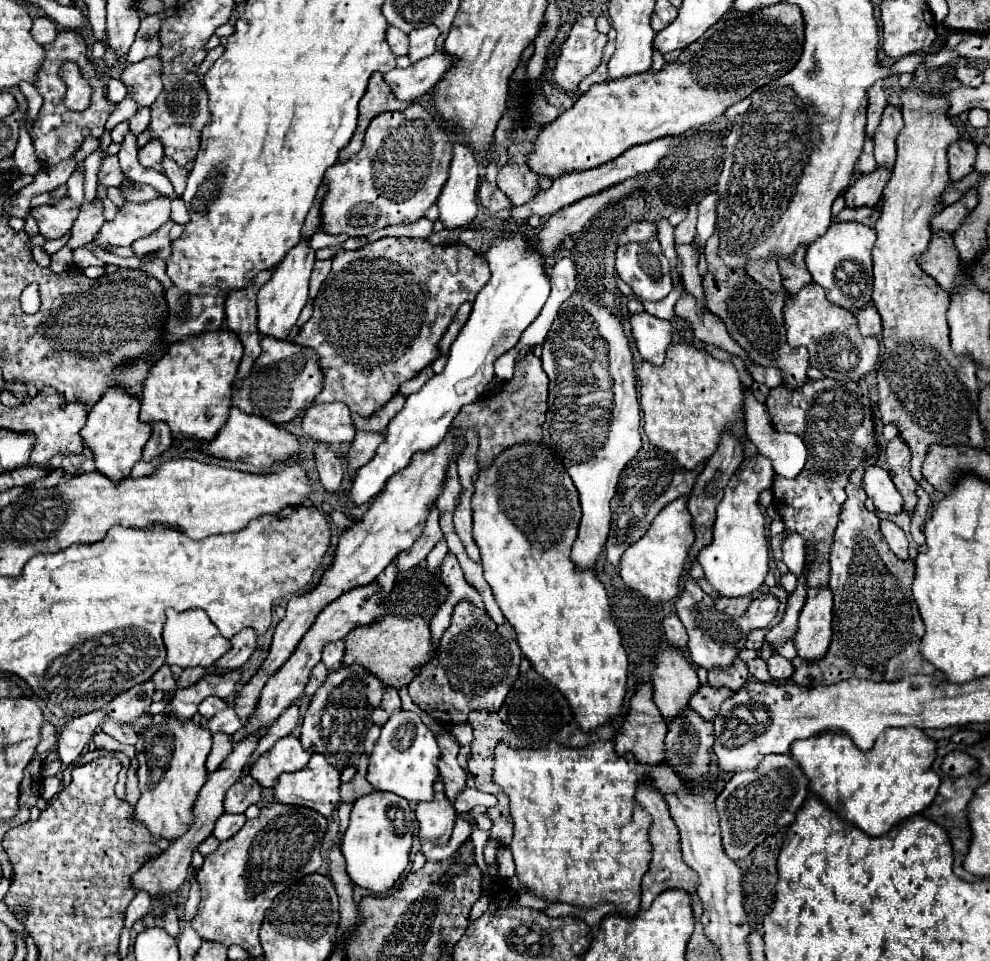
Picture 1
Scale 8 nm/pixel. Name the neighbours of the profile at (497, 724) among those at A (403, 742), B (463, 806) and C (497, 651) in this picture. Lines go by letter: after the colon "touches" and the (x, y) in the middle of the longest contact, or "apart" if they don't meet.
A: apart
B: touches (490, 793)
C: touches (501, 703)

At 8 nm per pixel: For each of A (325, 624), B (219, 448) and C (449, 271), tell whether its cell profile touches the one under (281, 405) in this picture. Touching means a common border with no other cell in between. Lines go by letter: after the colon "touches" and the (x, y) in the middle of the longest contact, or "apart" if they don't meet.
A: apart
B: touches (256, 415)
C: touches (317, 362)

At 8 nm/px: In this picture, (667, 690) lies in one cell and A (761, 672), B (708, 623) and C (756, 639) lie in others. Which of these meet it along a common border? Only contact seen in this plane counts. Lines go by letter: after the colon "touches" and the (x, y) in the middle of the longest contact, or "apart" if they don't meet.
A: apart
B: touches (691, 662)
C: apart

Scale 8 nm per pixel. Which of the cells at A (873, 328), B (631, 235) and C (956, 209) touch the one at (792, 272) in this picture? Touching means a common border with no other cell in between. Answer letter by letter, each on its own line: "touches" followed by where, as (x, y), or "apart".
A: apart
B: apart
C: apart

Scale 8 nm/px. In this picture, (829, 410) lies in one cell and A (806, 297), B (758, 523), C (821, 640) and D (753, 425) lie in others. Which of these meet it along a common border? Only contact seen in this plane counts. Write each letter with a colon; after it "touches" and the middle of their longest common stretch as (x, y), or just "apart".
A: touches (844, 380)
B: touches (769, 551)
C: touches (818, 587)
D: touches (793, 434)

